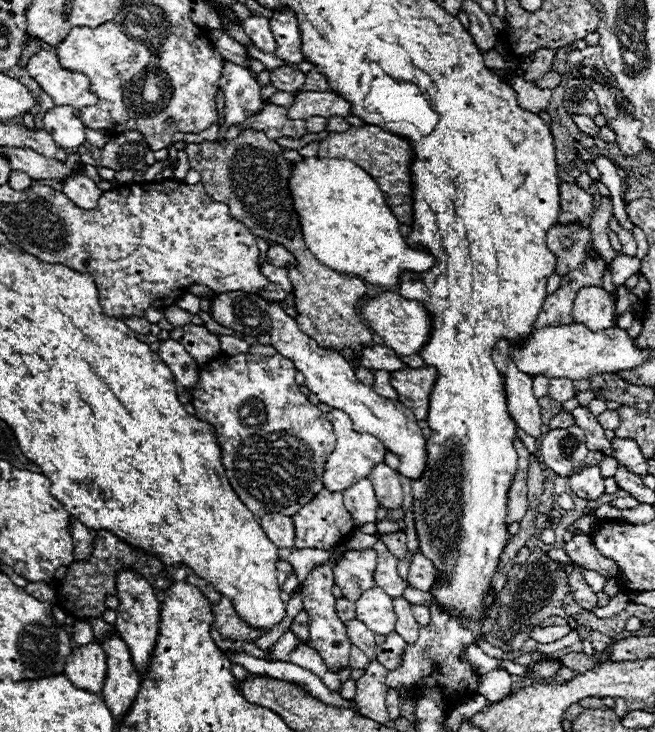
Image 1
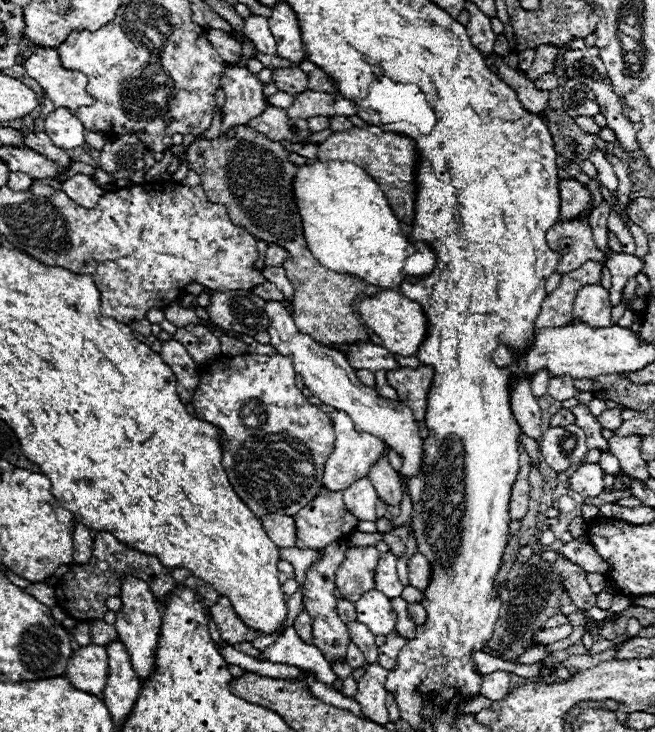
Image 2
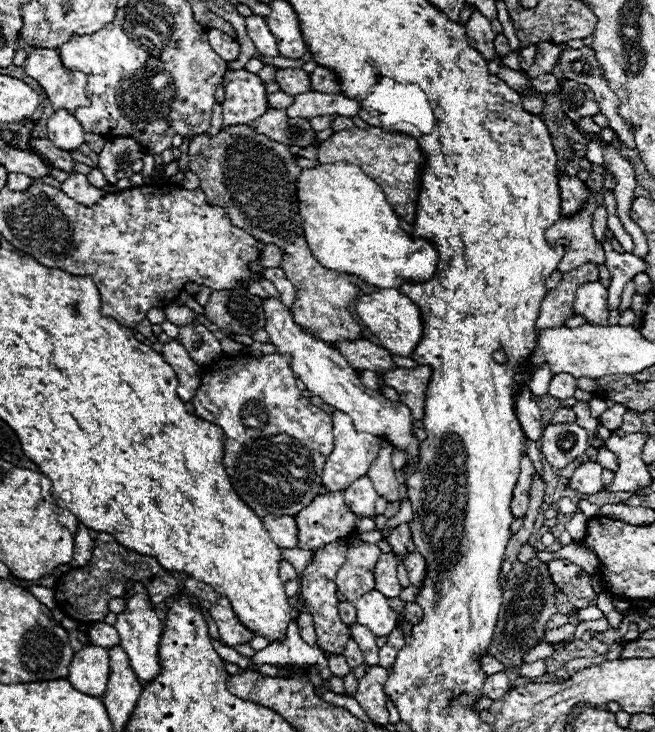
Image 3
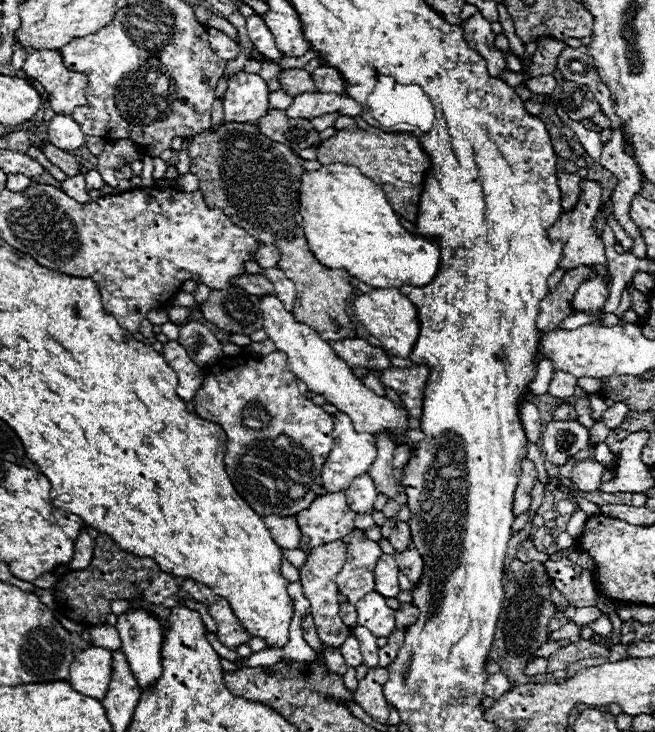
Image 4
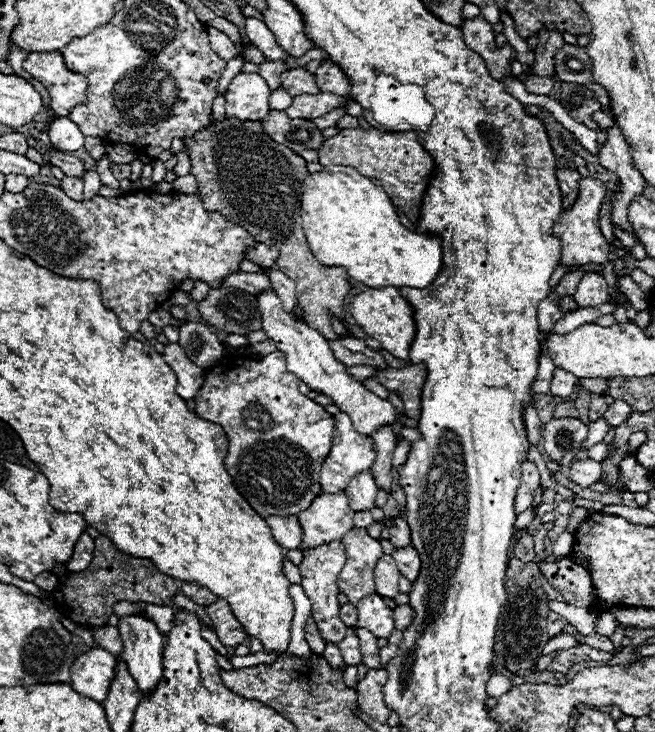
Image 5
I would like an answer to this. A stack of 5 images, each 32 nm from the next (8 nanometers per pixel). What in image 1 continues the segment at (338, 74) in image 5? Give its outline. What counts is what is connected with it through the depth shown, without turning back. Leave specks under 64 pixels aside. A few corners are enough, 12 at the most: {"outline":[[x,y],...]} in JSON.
{"outline":[[312,70],[306,74],[306,90],[328,92],[326,78],[320,72]]}

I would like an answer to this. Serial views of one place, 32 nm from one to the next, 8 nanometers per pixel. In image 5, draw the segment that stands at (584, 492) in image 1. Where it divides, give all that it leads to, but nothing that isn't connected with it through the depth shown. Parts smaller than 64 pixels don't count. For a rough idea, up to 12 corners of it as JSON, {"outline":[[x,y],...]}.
{"outline":[[576,460],[570,480],[590,490],[602,478],[602,464]]}

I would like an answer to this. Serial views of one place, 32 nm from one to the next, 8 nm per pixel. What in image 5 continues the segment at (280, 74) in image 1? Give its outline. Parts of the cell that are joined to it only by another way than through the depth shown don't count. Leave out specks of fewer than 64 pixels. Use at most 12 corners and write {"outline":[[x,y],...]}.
{"outline":[[306,68],[282,72],[282,88],[294,98],[318,94]]}

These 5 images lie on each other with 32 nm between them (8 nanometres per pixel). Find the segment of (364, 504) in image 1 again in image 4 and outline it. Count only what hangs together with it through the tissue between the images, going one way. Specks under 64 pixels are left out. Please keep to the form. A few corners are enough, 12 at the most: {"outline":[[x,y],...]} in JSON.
{"outline":[[368,474],[352,480],[344,490],[356,514],[372,514],[378,496]]}

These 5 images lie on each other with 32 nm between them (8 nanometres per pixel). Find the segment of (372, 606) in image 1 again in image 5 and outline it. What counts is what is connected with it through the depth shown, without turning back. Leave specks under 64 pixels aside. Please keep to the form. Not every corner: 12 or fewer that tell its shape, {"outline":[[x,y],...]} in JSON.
{"outline":[[380,594],[364,596],[358,604],[358,628],[388,638],[394,612]]}

